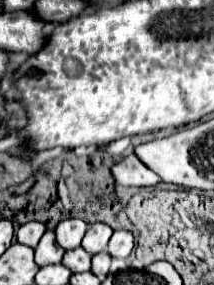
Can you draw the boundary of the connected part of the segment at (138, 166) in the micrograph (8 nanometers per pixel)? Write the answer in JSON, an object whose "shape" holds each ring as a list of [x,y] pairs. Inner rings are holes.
{"shape":[[[129,154],[121,162],[117,162],[111,168],[111,174],[115,184],[121,186],[155,186],[157,182],[161,182],[161,178],[153,170],[145,168],[145,164],[141,164],[135,154]]]}

